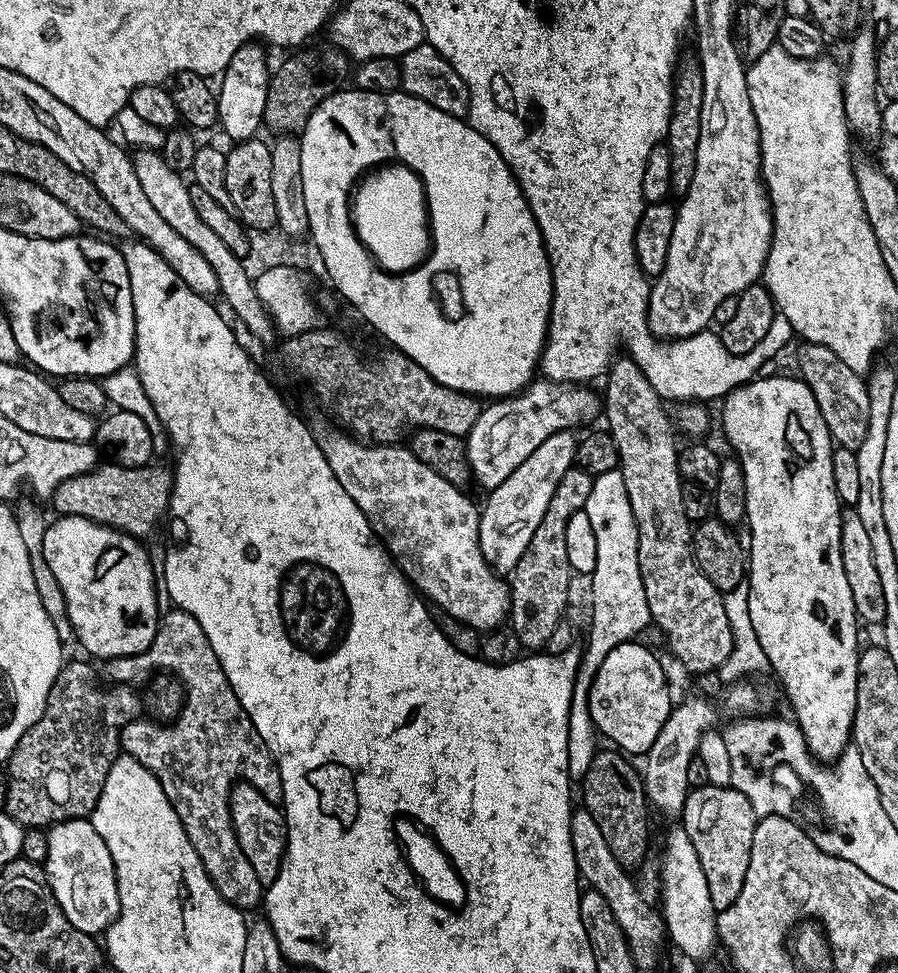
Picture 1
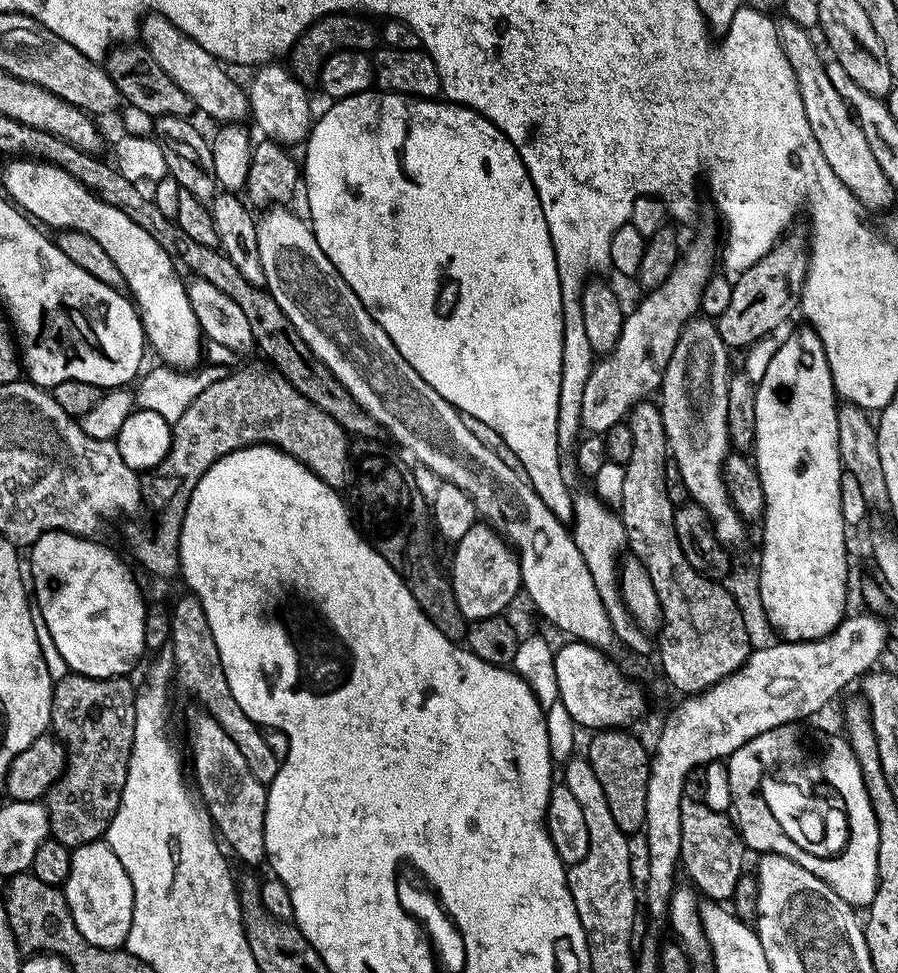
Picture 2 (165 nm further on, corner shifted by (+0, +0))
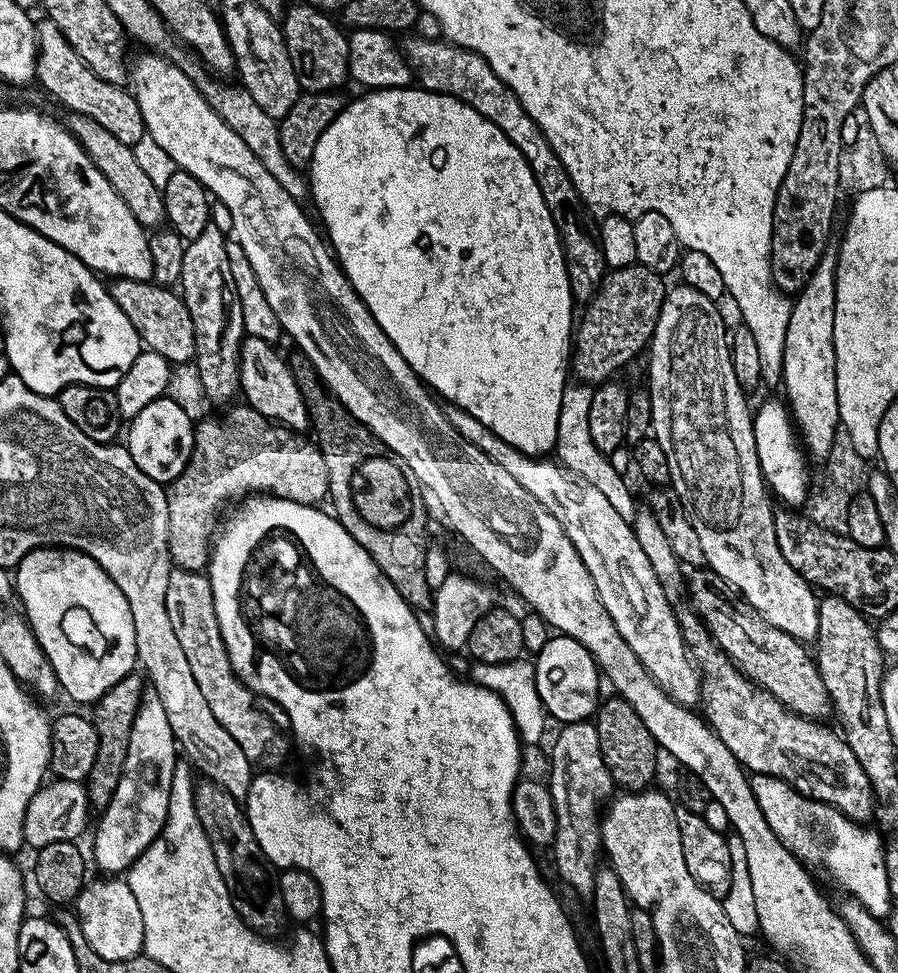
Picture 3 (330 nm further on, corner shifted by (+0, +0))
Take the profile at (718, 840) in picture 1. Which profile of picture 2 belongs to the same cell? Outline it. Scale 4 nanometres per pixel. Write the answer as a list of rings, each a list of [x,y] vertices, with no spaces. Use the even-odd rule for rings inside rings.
[[[686,798],[680,803],[682,810],[682,846],[680,864],[693,880],[695,891],[701,897],[717,902],[728,902],[735,894],[735,884],[739,882],[744,868],[746,847],[737,831],[731,815],[710,810],[703,799]]]

